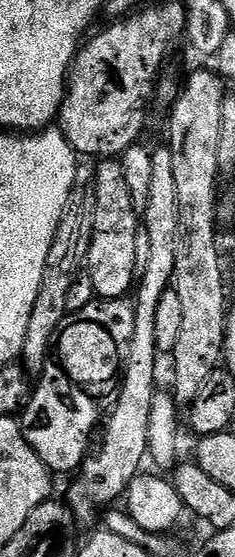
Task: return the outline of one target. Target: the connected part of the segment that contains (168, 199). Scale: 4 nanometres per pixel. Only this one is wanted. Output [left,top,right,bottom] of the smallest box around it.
[66,148,180,523]

